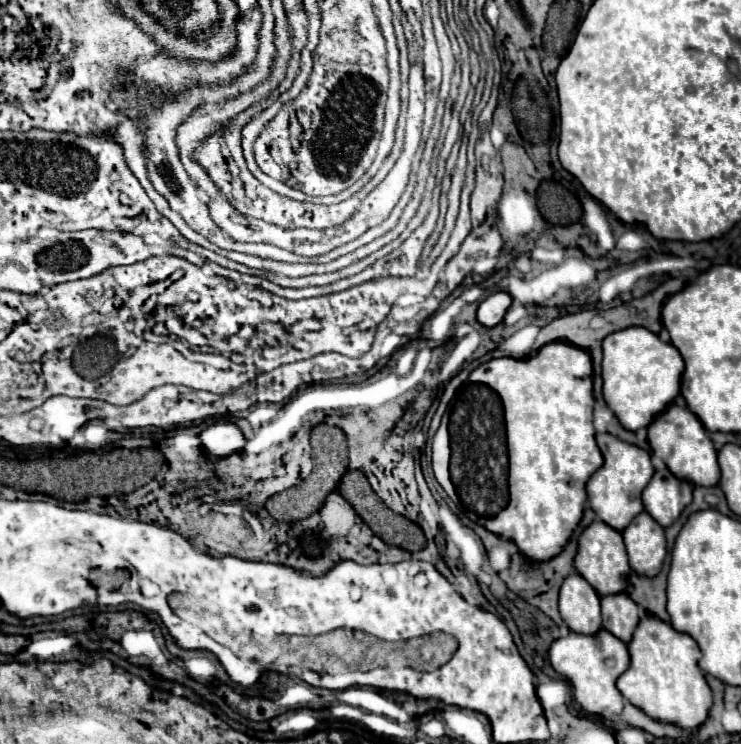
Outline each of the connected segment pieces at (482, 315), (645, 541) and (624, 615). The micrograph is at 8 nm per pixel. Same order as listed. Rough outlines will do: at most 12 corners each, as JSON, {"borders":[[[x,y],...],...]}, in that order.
{"borders":[[[494,292],[478,308],[478,322],[502,322],[512,296]],[[642,512],[622,536],[632,572],[654,578],[664,528]],[[628,594],[602,598],[602,628],[628,644],[640,620]]]}

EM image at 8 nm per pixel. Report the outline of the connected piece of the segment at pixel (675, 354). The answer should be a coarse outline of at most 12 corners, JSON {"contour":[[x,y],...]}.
{"contour":[[640,326],[602,342],[602,392],[626,430],[680,392],[684,360]]}

